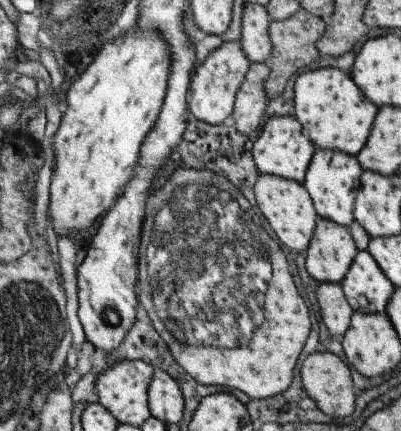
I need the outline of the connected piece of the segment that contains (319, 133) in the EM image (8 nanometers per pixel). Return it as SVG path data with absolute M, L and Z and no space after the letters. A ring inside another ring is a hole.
M334 67L300 74L294 84L293 100L294 116L317 150L339 150L351 156L365 146L378 113L375 102L369 102L361 94L350 74Z

